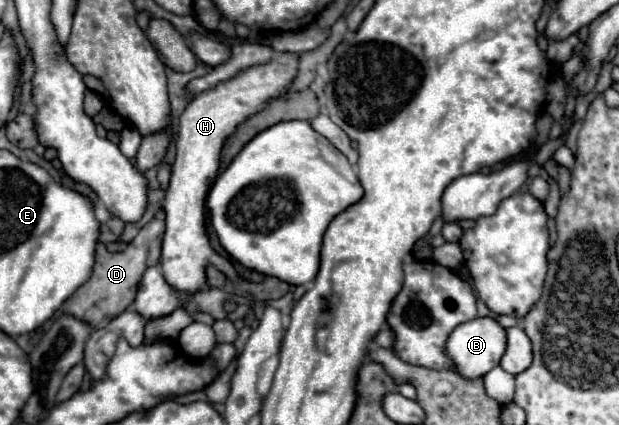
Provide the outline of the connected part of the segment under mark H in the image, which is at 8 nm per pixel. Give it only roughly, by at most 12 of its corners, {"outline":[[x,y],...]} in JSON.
{"outline":[[291,52],[183,110],[165,192],[161,272],[179,294],[205,266],[243,280],[205,230],[219,150],[297,72]]}

